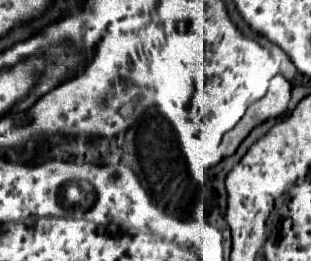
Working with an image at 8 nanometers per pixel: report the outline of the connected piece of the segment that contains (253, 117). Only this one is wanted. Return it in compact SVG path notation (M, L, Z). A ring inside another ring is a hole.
M277 74L271 80L271 86L267 90L267 96L257 100L255 104L249 106L249 110L245 112L245 116L237 122L235 128L231 128L221 144L219 144L219 154L221 158L229 156L231 152L235 152L235 144L239 144L255 126L267 122L269 118L281 118L287 114L289 108L289 100L291 100L291 82L285 80L285 76Z

